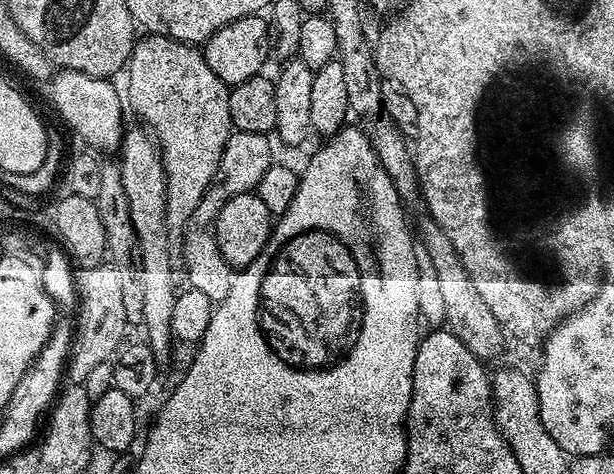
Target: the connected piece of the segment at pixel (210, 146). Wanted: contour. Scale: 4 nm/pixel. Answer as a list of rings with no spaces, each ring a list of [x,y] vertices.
[[[158,33],[145,35],[134,44],[133,53],[129,56],[129,64],[127,66],[127,74],[129,73],[129,97],[127,93],[127,105],[137,112],[137,117],[142,126],[151,134],[154,141],[157,142],[158,149],[161,150],[161,158],[163,159],[163,167],[165,168],[165,178],[167,179],[167,199],[165,200],[165,227],[169,230],[170,246],[177,247],[181,244],[181,234],[187,227],[187,219],[191,219],[191,211],[195,211],[195,207],[199,203],[199,199],[203,199],[203,191],[207,191],[207,187],[213,182],[215,171],[219,167],[219,159],[223,155],[223,147],[227,143],[230,133],[234,132],[233,120],[231,119],[231,107],[229,106],[229,90],[230,86],[223,83],[223,79],[219,79],[219,75],[215,75],[215,71],[211,71],[211,67],[207,67],[207,59],[204,52],[196,44],[188,41],[176,41],[170,37],[164,37]]]

